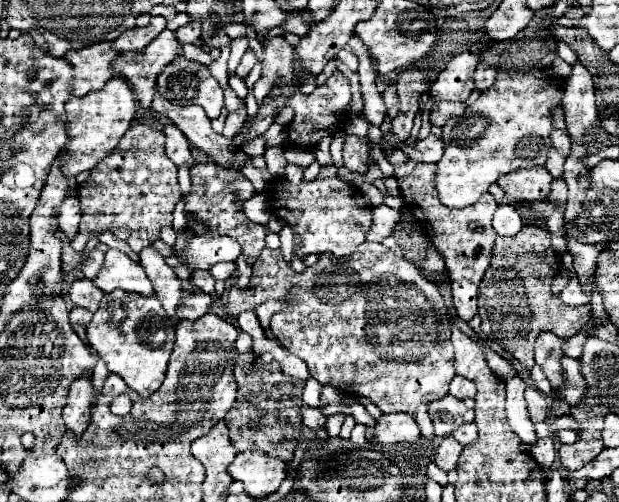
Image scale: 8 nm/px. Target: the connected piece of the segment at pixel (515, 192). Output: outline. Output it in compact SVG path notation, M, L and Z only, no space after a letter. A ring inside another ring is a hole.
M544 166L514 170L498 178L510 200L542 200L551 192L552 174Z

